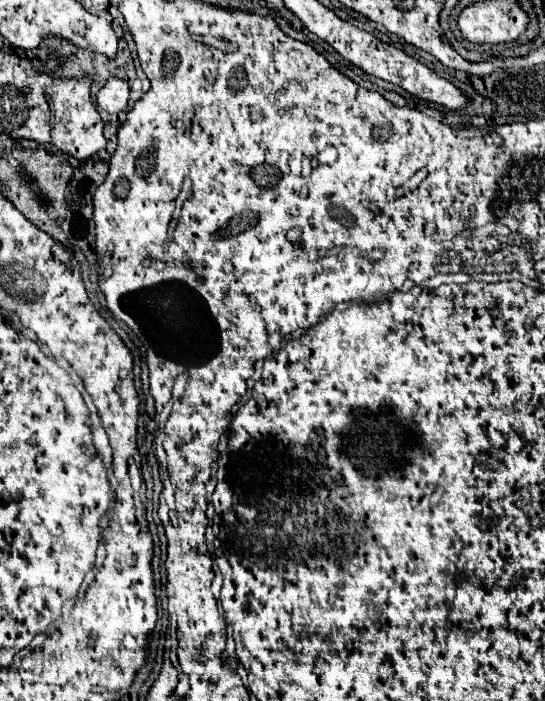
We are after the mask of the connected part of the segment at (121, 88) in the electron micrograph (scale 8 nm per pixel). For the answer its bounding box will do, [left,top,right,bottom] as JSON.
[97,78,129,116]

